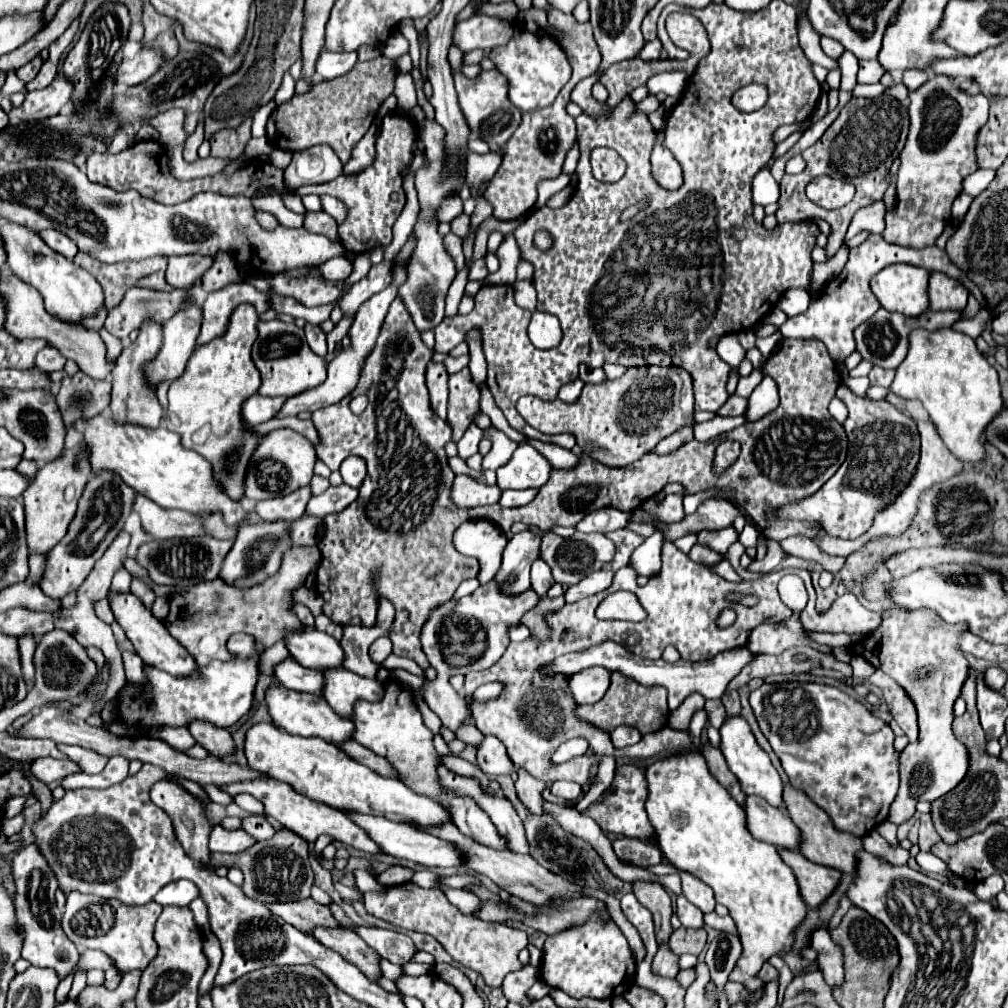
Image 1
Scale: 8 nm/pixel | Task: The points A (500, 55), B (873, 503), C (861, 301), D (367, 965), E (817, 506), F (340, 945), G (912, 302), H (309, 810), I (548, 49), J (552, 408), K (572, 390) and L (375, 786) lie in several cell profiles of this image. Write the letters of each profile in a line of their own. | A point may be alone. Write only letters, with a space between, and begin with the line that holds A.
A I
B E
C
D F
G
H
J
K
L

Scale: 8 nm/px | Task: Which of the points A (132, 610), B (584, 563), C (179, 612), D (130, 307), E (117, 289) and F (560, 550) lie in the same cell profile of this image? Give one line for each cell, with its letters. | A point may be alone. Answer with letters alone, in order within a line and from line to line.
A
B F
C
D
E

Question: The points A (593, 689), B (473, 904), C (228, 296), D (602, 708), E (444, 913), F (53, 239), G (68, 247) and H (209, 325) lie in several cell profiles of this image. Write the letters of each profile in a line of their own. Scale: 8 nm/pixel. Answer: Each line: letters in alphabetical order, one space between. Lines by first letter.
A
B
C H
D
E
F G

